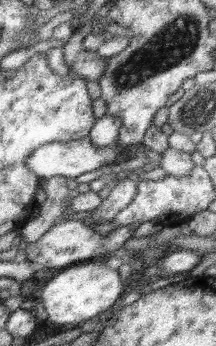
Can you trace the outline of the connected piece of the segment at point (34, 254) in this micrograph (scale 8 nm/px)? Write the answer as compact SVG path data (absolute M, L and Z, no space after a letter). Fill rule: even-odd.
M68 220L55 222L51 228L47 229L41 238L25 246L22 256L36 265L38 268L65 268L75 262L85 262L87 260L101 259L107 252L120 248L123 243L131 238L133 230L129 226L119 226L107 235L102 236L85 226L83 220Z

